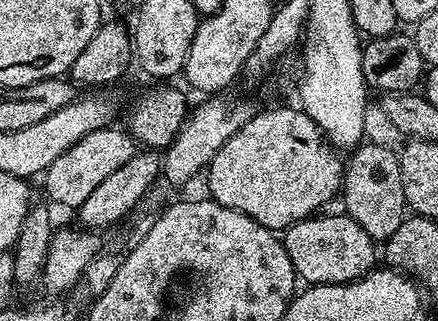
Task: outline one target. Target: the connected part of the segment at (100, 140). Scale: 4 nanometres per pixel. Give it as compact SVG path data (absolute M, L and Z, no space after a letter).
M107 128L88 132L79 142L72 144L72 148L68 148L68 152L64 152L60 156L56 156L56 160L52 160L50 167L44 171L46 194L51 198L51 200L49 199L51 203L59 202L60 205L71 206L71 208L82 206L84 200L88 200L88 196L92 196L92 191L106 177L112 176L112 172L116 172L116 168L120 168L126 161L132 160L132 156L136 153L134 139L125 129L114 129Z

